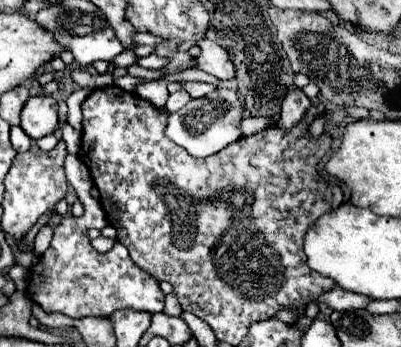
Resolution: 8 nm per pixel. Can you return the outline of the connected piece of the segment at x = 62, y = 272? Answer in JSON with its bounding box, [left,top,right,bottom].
[27,154,165,318]

